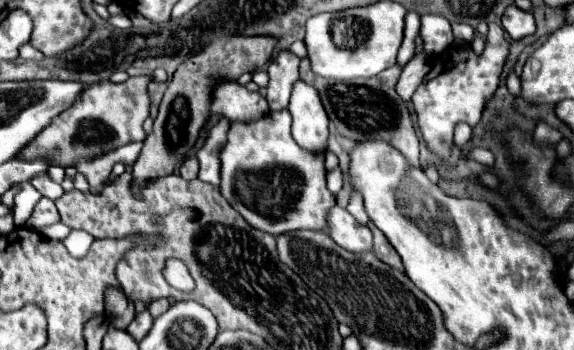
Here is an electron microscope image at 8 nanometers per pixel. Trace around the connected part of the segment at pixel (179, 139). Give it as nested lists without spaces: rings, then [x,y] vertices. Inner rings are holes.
[[[226,34],[218,36],[204,48],[200,54],[188,58],[180,68],[174,72],[168,90],[160,102],[160,112],[154,120],[152,134],[146,136],[144,148],[134,164],[134,188],[140,190],[148,178],[166,176],[174,172],[176,164],[184,162],[184,154],[196,144],[198,134],[208,118],[208,106],[212,102],[212,86],[226,76],[228,80],[236,80],[244,72],[260,70],[274,52],[276,36],[236,36]]]

